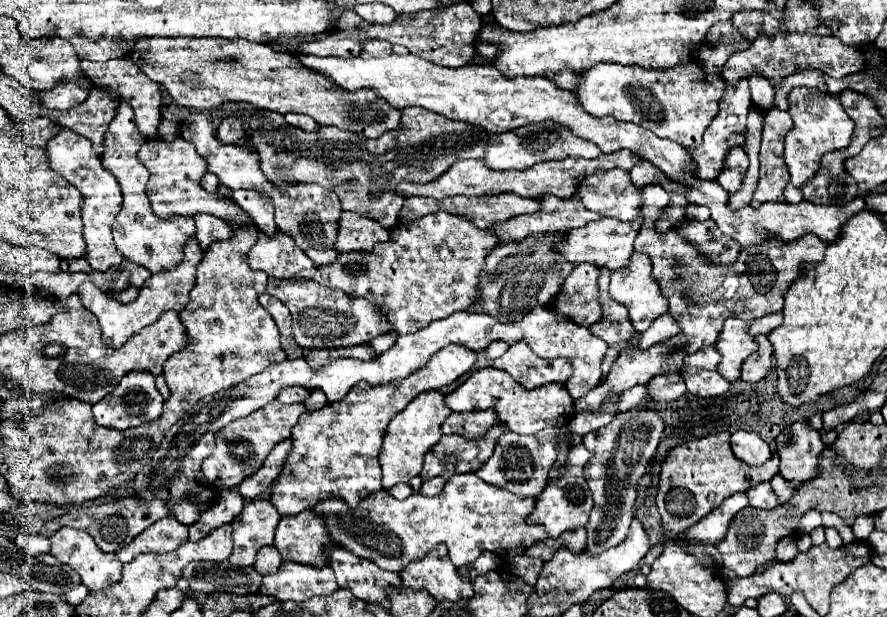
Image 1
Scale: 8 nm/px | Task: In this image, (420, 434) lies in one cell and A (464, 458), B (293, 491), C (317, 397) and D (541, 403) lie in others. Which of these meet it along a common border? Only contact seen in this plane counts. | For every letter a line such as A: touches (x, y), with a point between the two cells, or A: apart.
A: touches (426, 454)
B: touches (387, 428)
C: apart
D: touches (447, 404)

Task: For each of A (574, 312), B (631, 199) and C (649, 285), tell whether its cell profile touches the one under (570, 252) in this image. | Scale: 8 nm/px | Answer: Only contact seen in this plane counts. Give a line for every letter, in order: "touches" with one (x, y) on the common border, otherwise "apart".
A: touches (591, 263)
B: touches (620, 219)
C: touches (625, 266)

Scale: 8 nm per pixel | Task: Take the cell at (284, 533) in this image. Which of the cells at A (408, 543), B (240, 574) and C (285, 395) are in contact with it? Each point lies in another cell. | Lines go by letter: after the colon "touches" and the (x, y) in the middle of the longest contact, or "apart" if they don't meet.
A: touches (325, 525)
B: apart
C: apart

